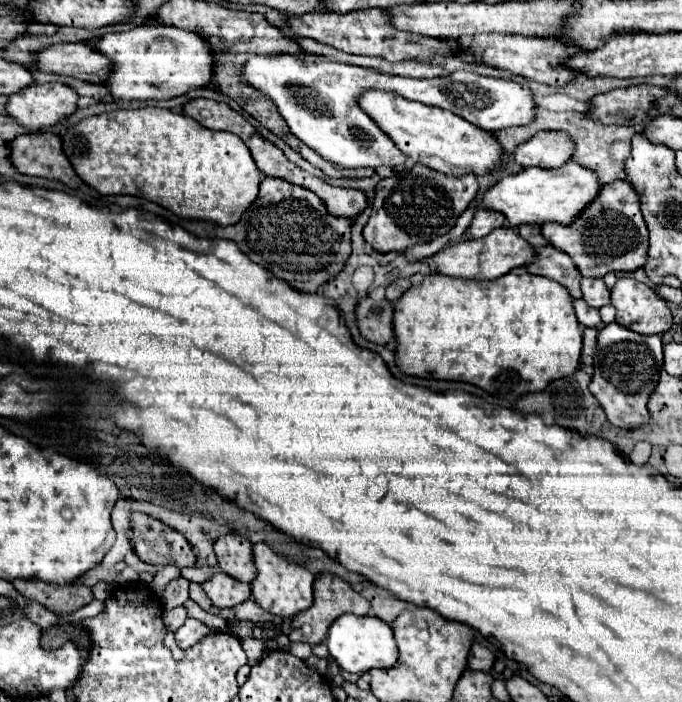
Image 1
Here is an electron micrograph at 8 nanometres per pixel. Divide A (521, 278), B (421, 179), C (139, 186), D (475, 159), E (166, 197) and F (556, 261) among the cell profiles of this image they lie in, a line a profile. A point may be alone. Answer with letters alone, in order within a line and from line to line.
A
B
C E
D
F

